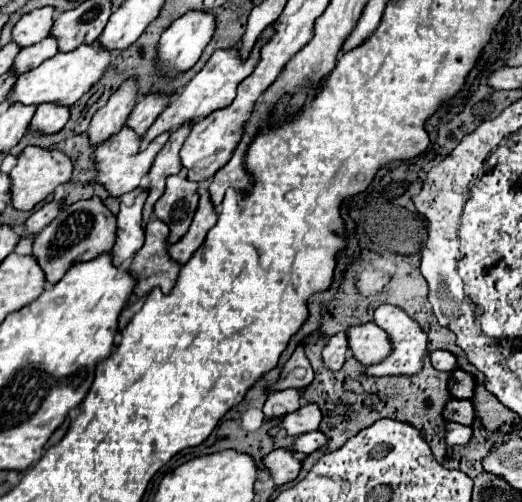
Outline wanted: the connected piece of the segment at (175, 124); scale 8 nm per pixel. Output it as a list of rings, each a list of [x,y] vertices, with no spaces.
[[[268,27],[268,31],[264,31],[264,39],[260,39],[260,43],[256,43],[256,51],[252,51],[252,59],[248,59],[248,63],[236,63],[236,49],[232,49],[232,51],[214,51],[214,55],[202,67],[202,71],[182,89],[180,95],[176,95],[174,101],[170,101],[170,105],[158,115],[158,119],[146,131],[146,135],[140,143],[140,151],[144,151],[148,147],[148,143],[154,141],[158,135],[162,135],[166,131],[172,133],[182,125],[196,123],[200,119],[206,119],[210,113],[228,107],[232,103],[232,99],[236,97],[238,83],[252,73],[252,63],[256,63],[256,55],[258,55],[260,47],[268,41],[268,35],[272,35],[272,27]]]

